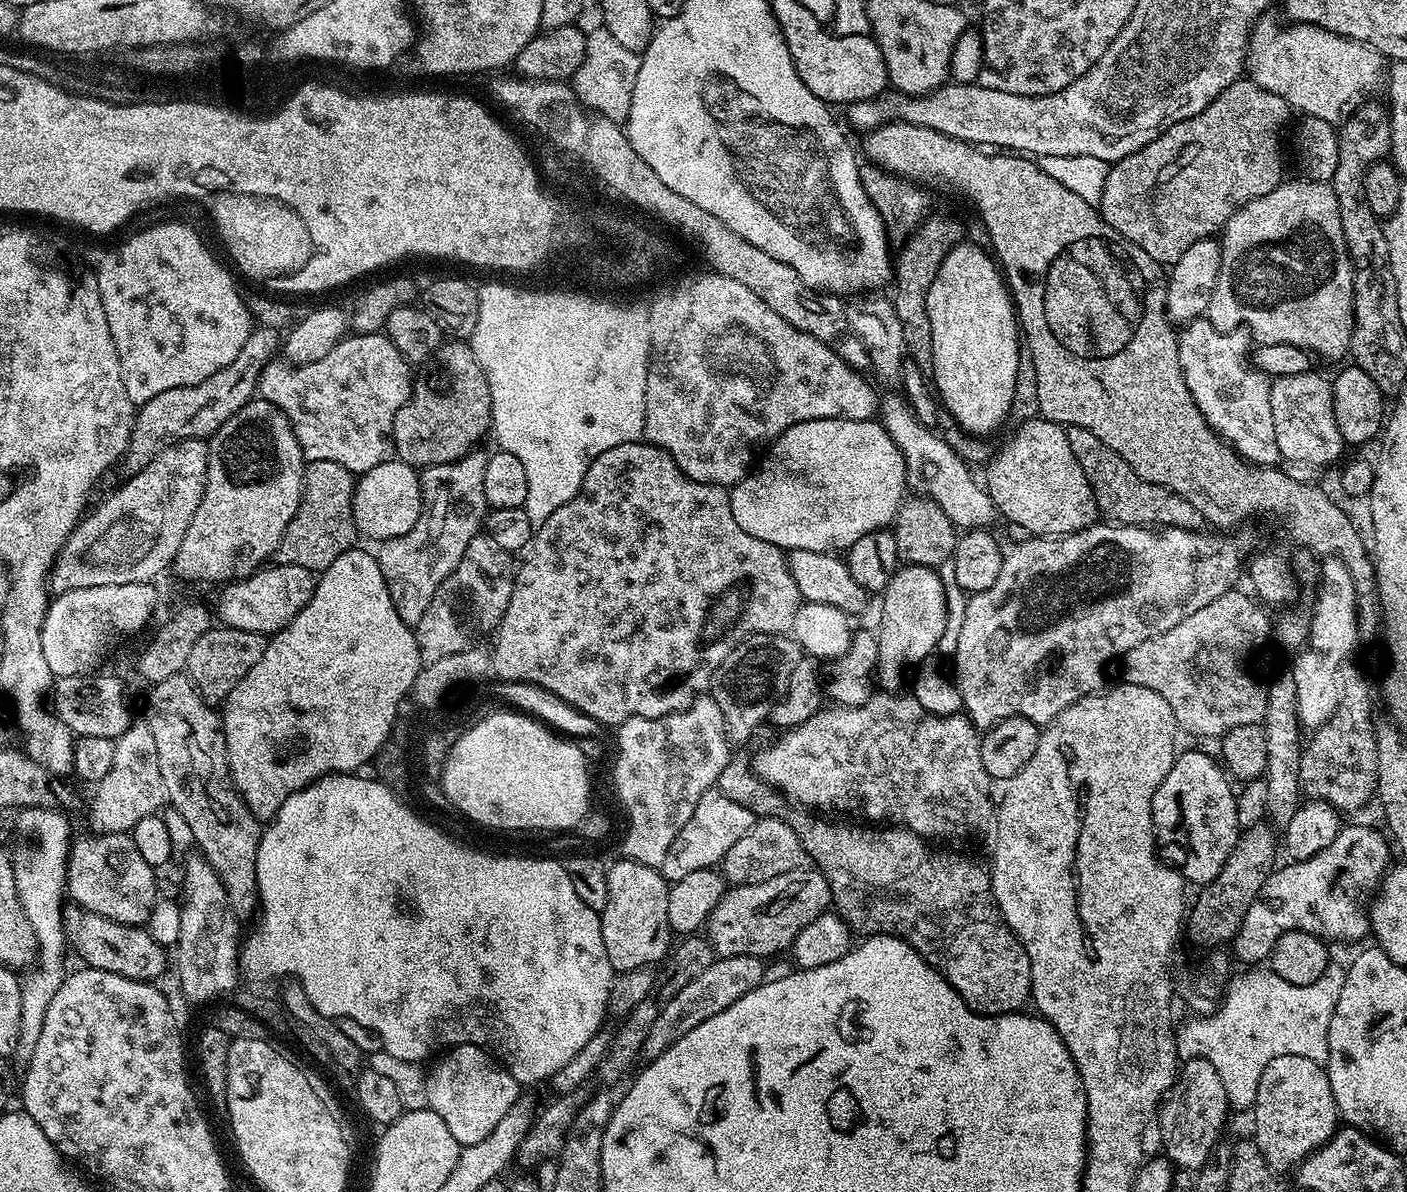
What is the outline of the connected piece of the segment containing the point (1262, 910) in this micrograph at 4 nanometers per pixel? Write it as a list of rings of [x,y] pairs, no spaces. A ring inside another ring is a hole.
[[[1352,824],[1341,827],[1338,838],[1326,846],[1314,858],[1294,860],[1277,867],[1272,876],[1262,886],[1261,892],[1248,910],[1240,932],[1234,939],[1236,946],[1235,959],[1241,960],[1244,966],[1256,966],[1259,960],[1267,961],[1271,957],[1278,938],[1287,932],[1305,932],[1323,938],[1325,941],[1332,940],[1360,940],[1370,932],[1370,921],[1366,901],[1379,889],[1385,872],[1390,867],[1388,860],[1388,844],[1385,833],[1376,828],[1367,828],[1364,824]]]

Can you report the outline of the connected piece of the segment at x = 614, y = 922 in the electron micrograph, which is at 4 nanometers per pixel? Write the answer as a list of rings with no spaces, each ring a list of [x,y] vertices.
[[[627,858],[619,859],[607,865],[606,906],[599,912],[606,958],[610,958],[610,966],[616,974],[659,965],[674,944],[670,918],[666,918],[669,881],[659,868]]]

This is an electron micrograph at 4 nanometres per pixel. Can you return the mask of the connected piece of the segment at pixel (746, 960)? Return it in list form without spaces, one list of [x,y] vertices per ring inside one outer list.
[[[750,954],[718,958],[710,966],[706,966],[706,970],[702,970],[702,974],[694,978],[694,982],[686,982],[686,986],[678,990],[677,996],[666,1002],[662,1014],[654,1018],[650,1034],[646,1034],[643,1055],[648,1058],[662,1055],[669,1046],[678,1042],[678,1038],[682,1038],[682,1034],[690,1034],[690,1030],[702,1026],[706,1018],[714,1018],[714,1014],[722,1014],[722,1010],[734,1006],[738,998],[750,994],[750,990],[765,983],[764,966],[766,964],[763,959],[752,957]]]

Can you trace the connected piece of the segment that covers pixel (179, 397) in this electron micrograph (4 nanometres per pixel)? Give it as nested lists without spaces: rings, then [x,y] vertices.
[[[253,327],[246,346],[238,350],[238,358],[234,358],[230,366],[218,370],[218,374],[210,374],[206,382],[162,390],[162,394],[154,394],[150,402],[139,405],[128,449],[122,457],[125,473],[140,472],[150,466],[150,462],[154,462],[158,454],[178,442],[212,437],[231,416],[238,414],[238,410],[242,410],[242,406],[246,406],[257,395],[262,370],[277,355],[281,344],[279,331]]]

